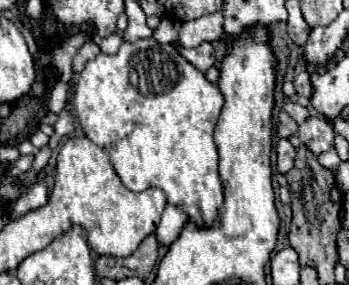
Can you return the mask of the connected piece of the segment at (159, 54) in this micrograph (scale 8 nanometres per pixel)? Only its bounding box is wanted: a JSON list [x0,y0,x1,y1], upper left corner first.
[74,38,224,222]

